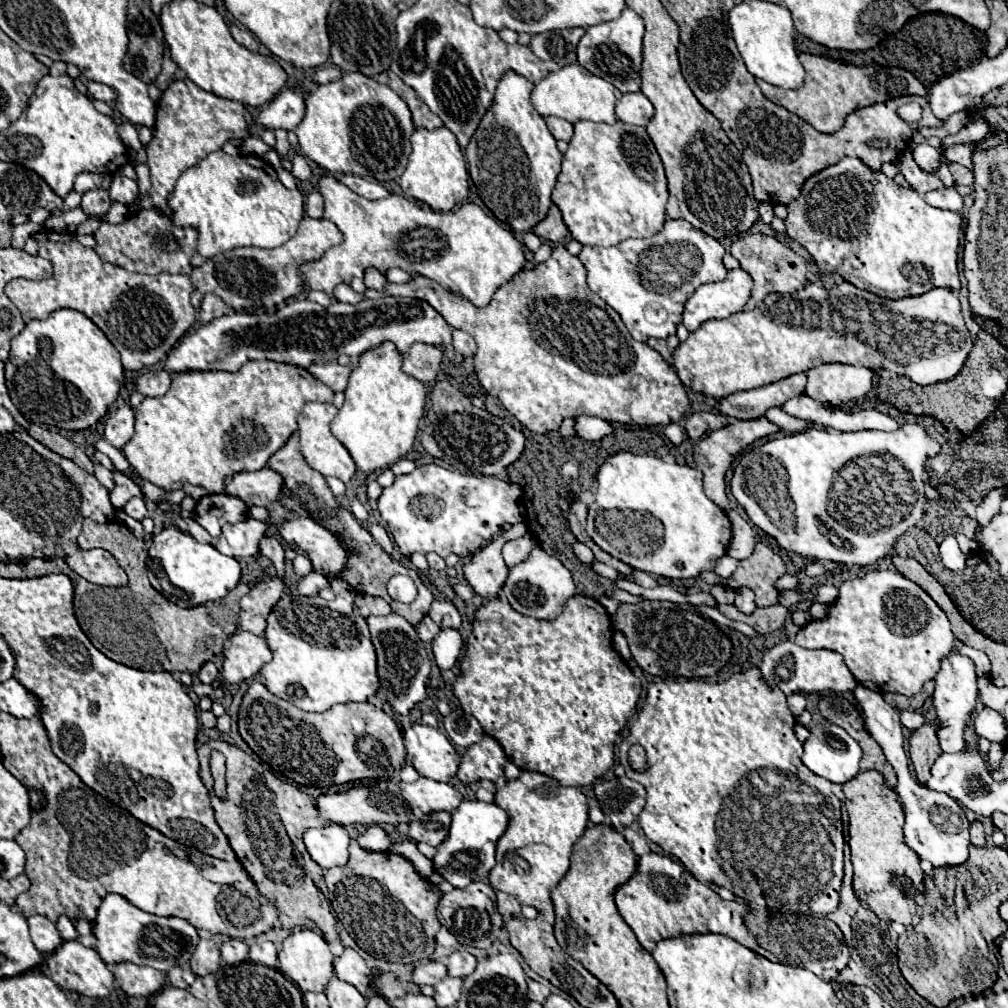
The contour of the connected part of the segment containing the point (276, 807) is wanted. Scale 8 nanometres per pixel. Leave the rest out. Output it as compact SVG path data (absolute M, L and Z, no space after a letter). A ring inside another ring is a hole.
M210 739L196 751L200 761L200 779L208 789L214 819L222 833L228 837L232 851L244 865L244 871L248 877L252 877L256 889L260 889L260 895L278 907L280 927L320 929L328 943L340 945L340 935L336 931L336 919L330 913L330 905L304 869L304 865L310 865L310 857L302 843L302 833L309 828L328 825L328 821L316 811L314 799L306 795L298 785L292 785L292 781L276 777L252 755L222 739ZM212 749L222 751L226 757L228 795L224 801L220 801L212 789L212 775L208 769L208 757Z

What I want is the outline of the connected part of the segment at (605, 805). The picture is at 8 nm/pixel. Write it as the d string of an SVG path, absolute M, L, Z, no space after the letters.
M628 777L598 781L594 785L594 795L616 831L632 825L646 803L644 787Z

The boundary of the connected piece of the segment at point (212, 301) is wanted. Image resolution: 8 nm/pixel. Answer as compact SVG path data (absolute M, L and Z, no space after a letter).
M206 293L204 301L202 301L202 307L200 307L200 317L202 317L204 323L208 323L208 321L212 321L216 317L226 315L226 309L228 307L220 297L216 297L214 293Z

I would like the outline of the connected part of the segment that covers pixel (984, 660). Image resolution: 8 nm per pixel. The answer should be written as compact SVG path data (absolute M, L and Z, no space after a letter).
M956 641L956 649L974 661L974 665L976 665L976 675L978 675L978 677L984 677L986 673L990 673L990 661L988 661L988 657L986 657L984 653L980 653L980 651L964 645L962 641Z

